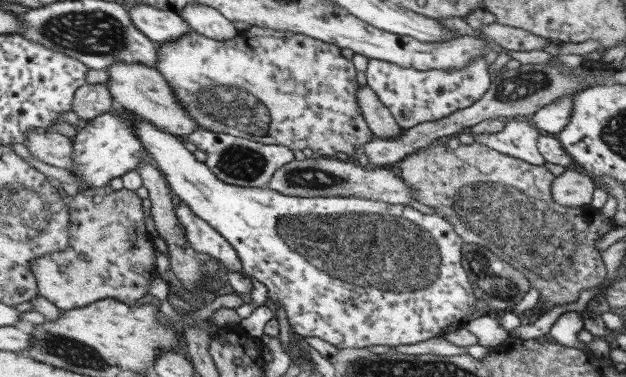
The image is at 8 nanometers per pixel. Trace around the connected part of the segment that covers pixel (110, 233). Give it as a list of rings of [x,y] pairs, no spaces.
[[[108,185],[102,188],[86,188],[84,190],[78,189],[76,194],[70,198],[63,198],[62,200],[66,202],[68,206],[69,215],[69,240],[67,245],[62,251],[56,253],[44,253],[44,255],[38,257],[36,260],[29,261],[30,272],[34,274],[34,281],[36,282],[36,287],[40,296],[48,300],[52,305],[55,305],[59,310],[66,311],[66,309],[76,309],[78,307],[84,307],[85,305],[90,305],[98,300],[106,300],[109,298],[121,301],[126,305],[133,305],[135,301],[138,301],[141,296],[148,293],[148,287],[150,279],[156,275],[154,269],[154,243],[153,236],[148,234],[148,231],[144,228],[143,218],[145,214],[142,213],[141,199],[134,193],[134,191],[128,191],[128,189],[121,188],[120,190],[112,190]]]

